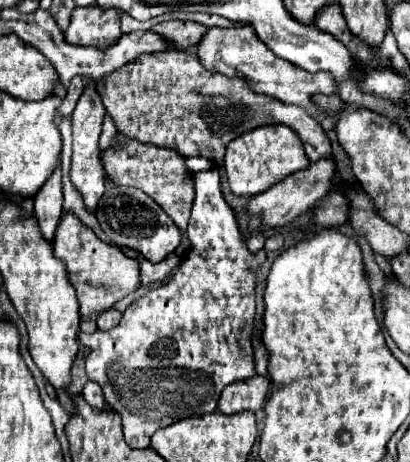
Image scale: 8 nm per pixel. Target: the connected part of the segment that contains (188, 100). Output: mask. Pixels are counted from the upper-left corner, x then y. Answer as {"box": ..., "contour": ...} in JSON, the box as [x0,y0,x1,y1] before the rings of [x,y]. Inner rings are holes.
{"box":[96,50,332,164],"contour":[[[166,50],[166,52],[154,52],[154,54],[142,54],[136,60],[124,64],[122,68],[114,70],[112,74],[104,76],[96,84],[96,92],[102,98],[102,104],[106,112],[112,116],[116,128],[126,138],[134,138],[142,144],[154,144],[160,148],[172,148],[182,156],[202,156],[208,160],[214,160],[214,164],[222,164],[224,152],[230,140],[242,136],[244,132],[250,132],[254,128],[266,126],[266,124],[284,124],[290,126],[302,140],[306,156],[310,162],[318,162],[322,158],[332,160],[332,146],[322,130],[320,122],[314,120],[308,112],[296,106],[288,106],[272,96],[256,94],[246,80],[238,76],[224,76],[214,70],[206,70],[196,56],[196,52],[186,50]]]}

